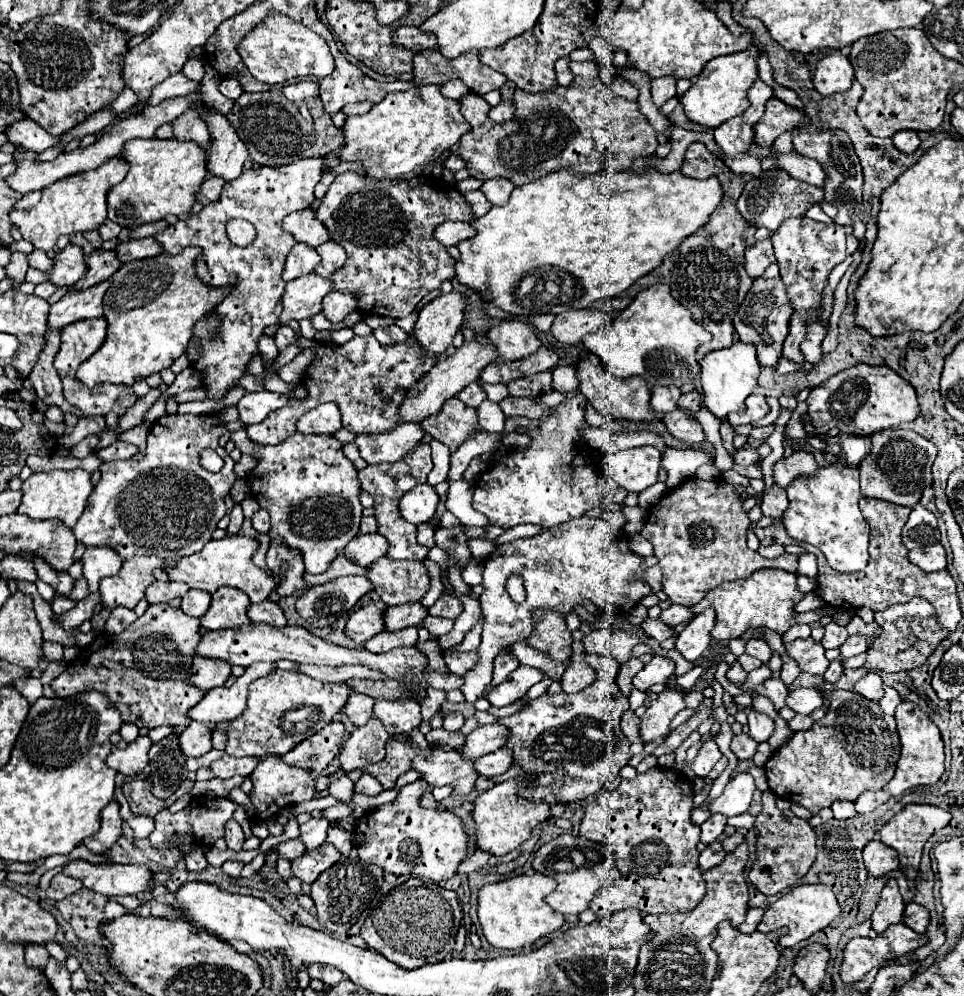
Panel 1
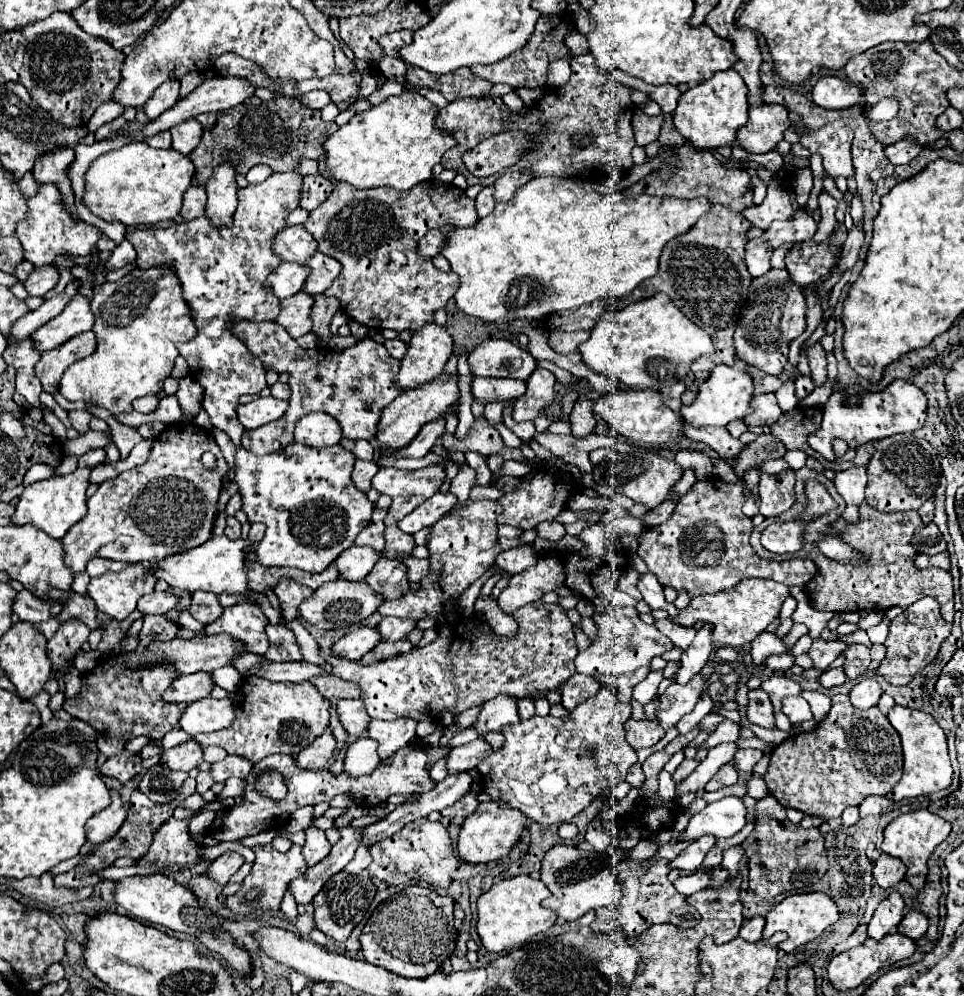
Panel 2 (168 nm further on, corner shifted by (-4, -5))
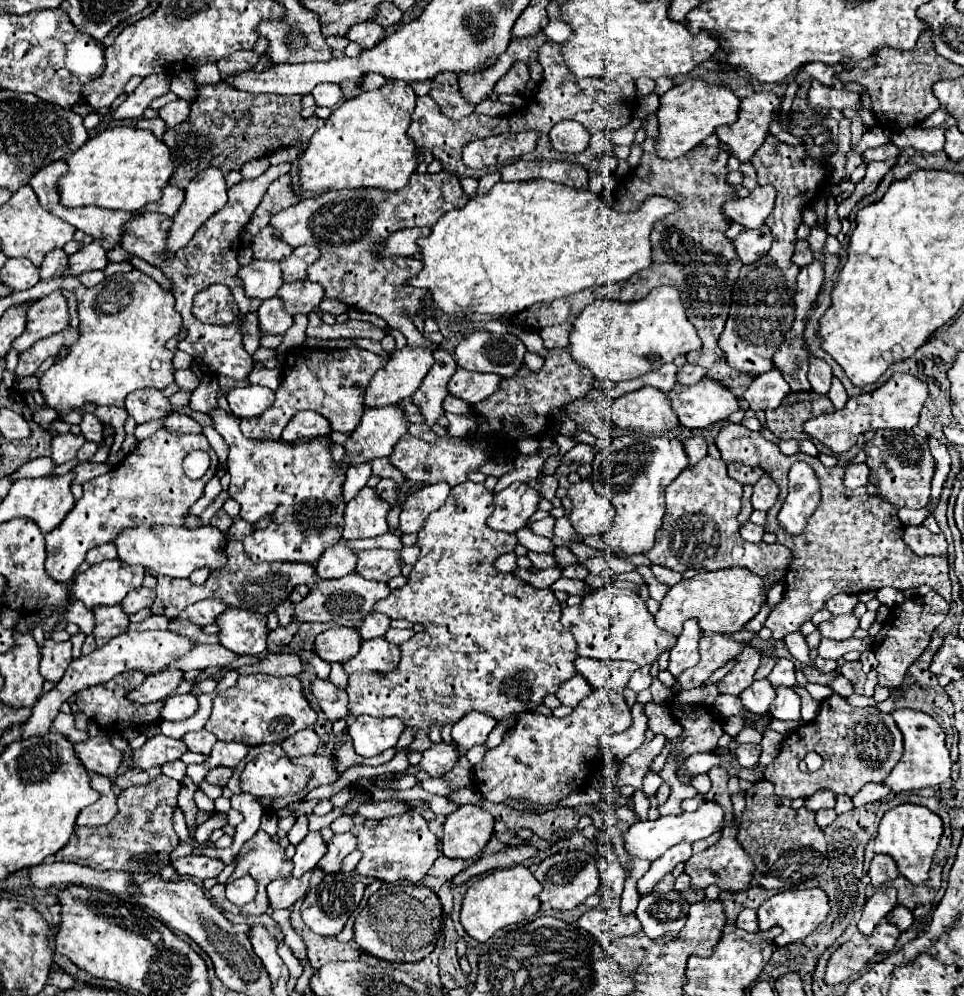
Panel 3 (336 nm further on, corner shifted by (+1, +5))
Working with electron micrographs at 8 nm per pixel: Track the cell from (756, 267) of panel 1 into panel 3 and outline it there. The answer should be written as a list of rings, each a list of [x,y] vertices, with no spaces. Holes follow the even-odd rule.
[[[762,225],[760,229],[744,229],[738,237],[732,239],[732,245],[742,263],[754,263],[760,257],[764,257],[768,253],[770,243],[772,233],[766,225]]]

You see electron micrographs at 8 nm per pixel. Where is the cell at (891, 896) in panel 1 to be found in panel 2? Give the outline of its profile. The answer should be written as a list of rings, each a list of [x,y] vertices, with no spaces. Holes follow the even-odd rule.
[[[893,891],[891,895],[887,895],[881,905],[875,909],[875,915],[871,919],[869,925],[869,937],[873,939],[883,939],[887,933],[895,933],[897,925],[901,923],[905,915],[905,903],[903,897],[899,895],[899,891]]]

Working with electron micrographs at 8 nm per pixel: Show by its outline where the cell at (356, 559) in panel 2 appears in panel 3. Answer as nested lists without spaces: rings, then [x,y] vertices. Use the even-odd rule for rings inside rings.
[[[342,543],[326,549],[316,563],[316,577],[320,579],[340,579],[352,573],[356,567],[356,553]]]

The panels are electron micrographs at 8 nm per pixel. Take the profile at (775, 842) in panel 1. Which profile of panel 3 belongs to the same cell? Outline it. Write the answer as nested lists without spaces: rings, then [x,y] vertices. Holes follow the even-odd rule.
[[[756,781],[746,791],[746,809],[738,825],[738,841],[754,859],[754,881],[764,889],[786,891],[822,875],[828,869],[826,839],[806,807],[792,809],[792,799],[780,799],[772,783]]]

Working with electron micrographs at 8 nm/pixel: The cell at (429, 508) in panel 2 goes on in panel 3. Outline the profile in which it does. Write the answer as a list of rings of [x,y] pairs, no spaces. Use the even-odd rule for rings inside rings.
[[[436,483],[406,497],[402,503],[402,513],[400,513],[400,531],[418,533],[422,529],[424,519],[446,503],[448,493],[450,493],[448,483]]]

